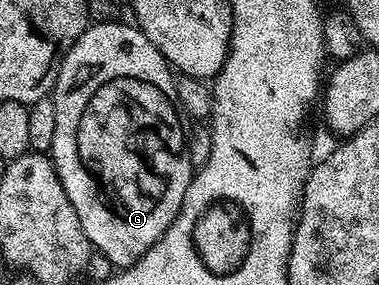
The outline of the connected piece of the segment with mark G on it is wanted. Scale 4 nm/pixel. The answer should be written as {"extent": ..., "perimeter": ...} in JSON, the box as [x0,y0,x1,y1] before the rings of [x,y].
{"extent":[49,21,193,268],"perimeter":[[[123,21],[88,25],[63,57],[53,91],[57,132],[53,132],[49,151],[85,236],[92,247],[109,256],[117,268],[126,268],[141,260],[141,256],[161,240],[177,212],[181,212],[193,173],[189,134],[183,131],[185,118],[174,87],[172,67],[138,25]]]}

